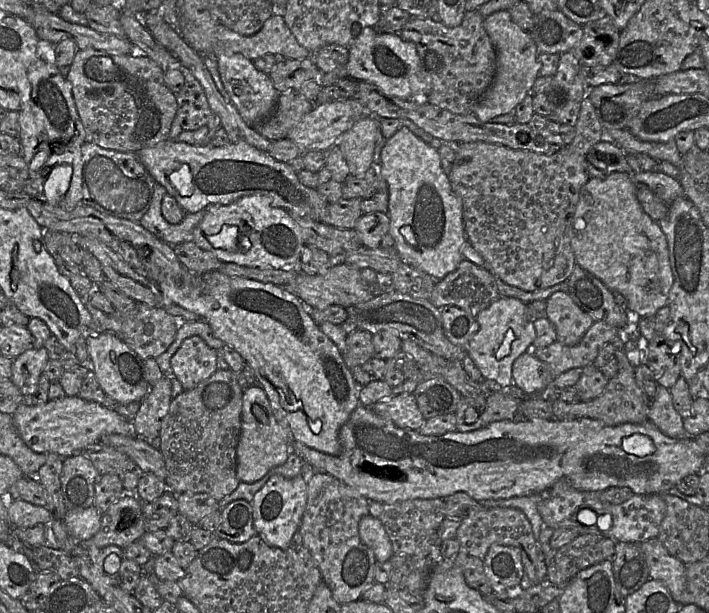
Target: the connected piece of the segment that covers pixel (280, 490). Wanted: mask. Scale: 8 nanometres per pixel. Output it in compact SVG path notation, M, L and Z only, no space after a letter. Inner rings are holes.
M273 474L254 495L250 502L253 508L254 527L269 546L288 548L296 542L296 535L307 506L308 480L309 478L302 475L285 478Z

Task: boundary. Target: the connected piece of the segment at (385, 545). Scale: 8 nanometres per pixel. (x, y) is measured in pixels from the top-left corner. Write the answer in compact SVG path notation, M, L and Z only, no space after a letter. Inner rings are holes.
M365 516L360 523L360 536L373 551L377 562L386 562L394 555L389 537L382 522L373 516Z

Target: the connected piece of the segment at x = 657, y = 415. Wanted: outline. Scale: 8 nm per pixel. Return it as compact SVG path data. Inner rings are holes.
M658 386L650 398L647 421L668 437L684 438L687 434L683 420L674 408L669 390Z

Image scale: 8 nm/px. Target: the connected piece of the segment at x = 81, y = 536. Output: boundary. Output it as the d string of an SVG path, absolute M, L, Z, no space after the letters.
M94 506L83 510L69 510L63 524L73 540L88 541L101 527L101 514Z

